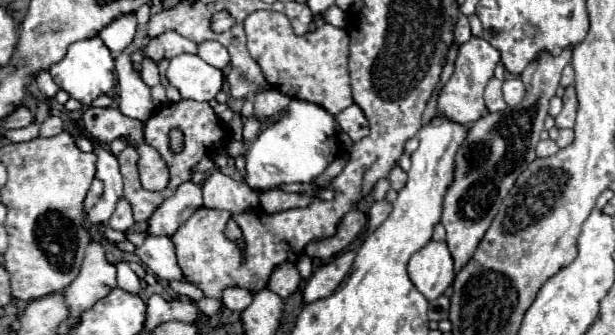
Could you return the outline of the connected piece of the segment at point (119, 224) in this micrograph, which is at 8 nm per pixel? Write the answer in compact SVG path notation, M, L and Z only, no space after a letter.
M121 199L121 201L117 203L115 213L113 213L111 219L109 219L109 227L111 227L111 229L117 229L117 231L127 231L133 223L135 223L135 221L133 221L133 215L131 215L131 205L129 205L125 199Z

